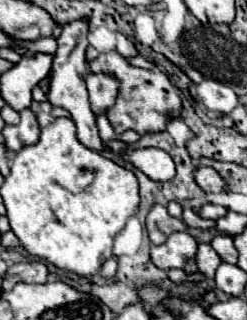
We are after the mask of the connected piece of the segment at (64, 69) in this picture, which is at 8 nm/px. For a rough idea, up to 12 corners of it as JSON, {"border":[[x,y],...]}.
{"border":[[87,21],[61,27],[47,99],[87,149],[107,151],[85,87]]}

